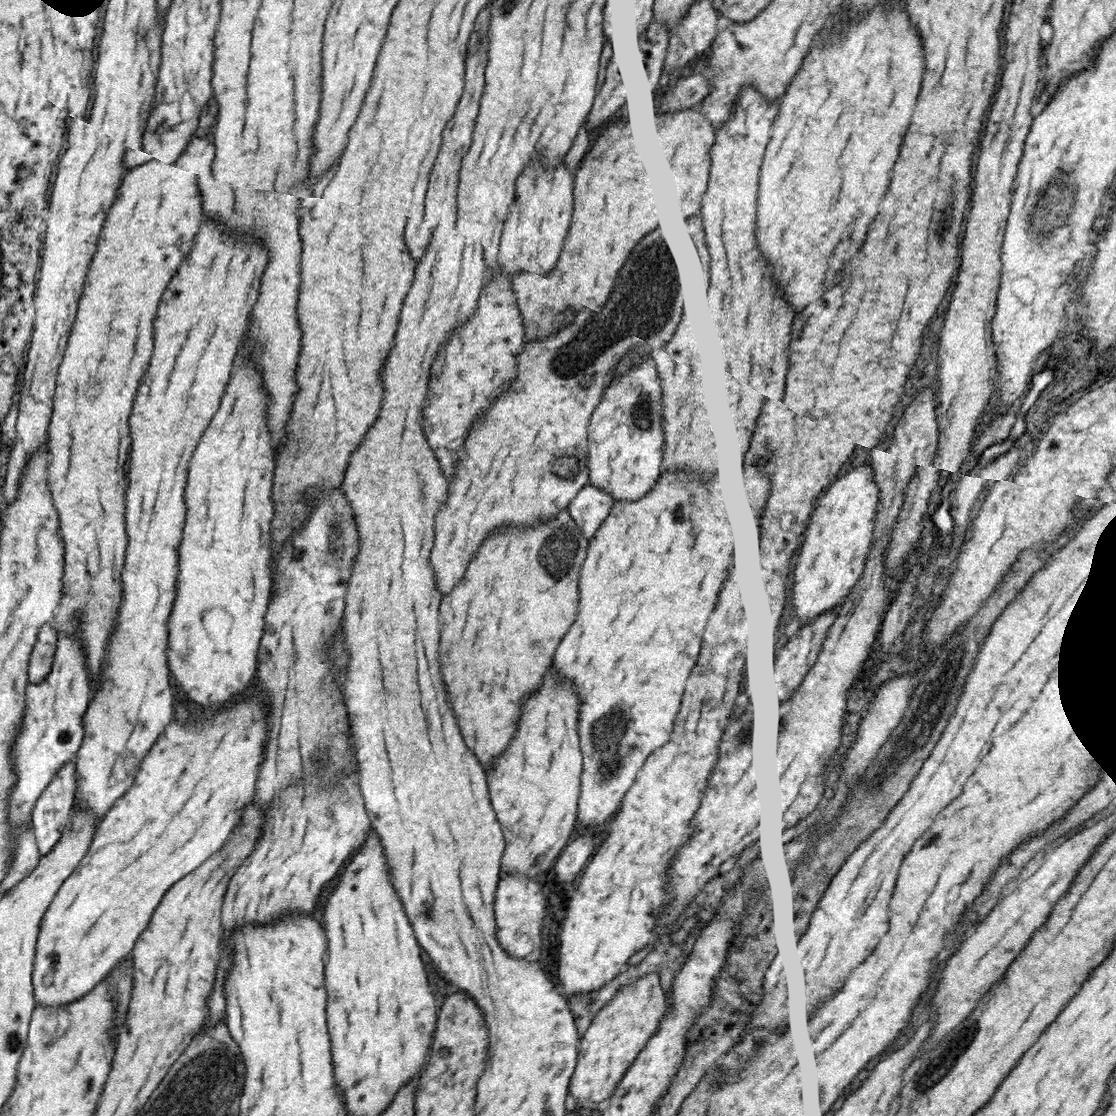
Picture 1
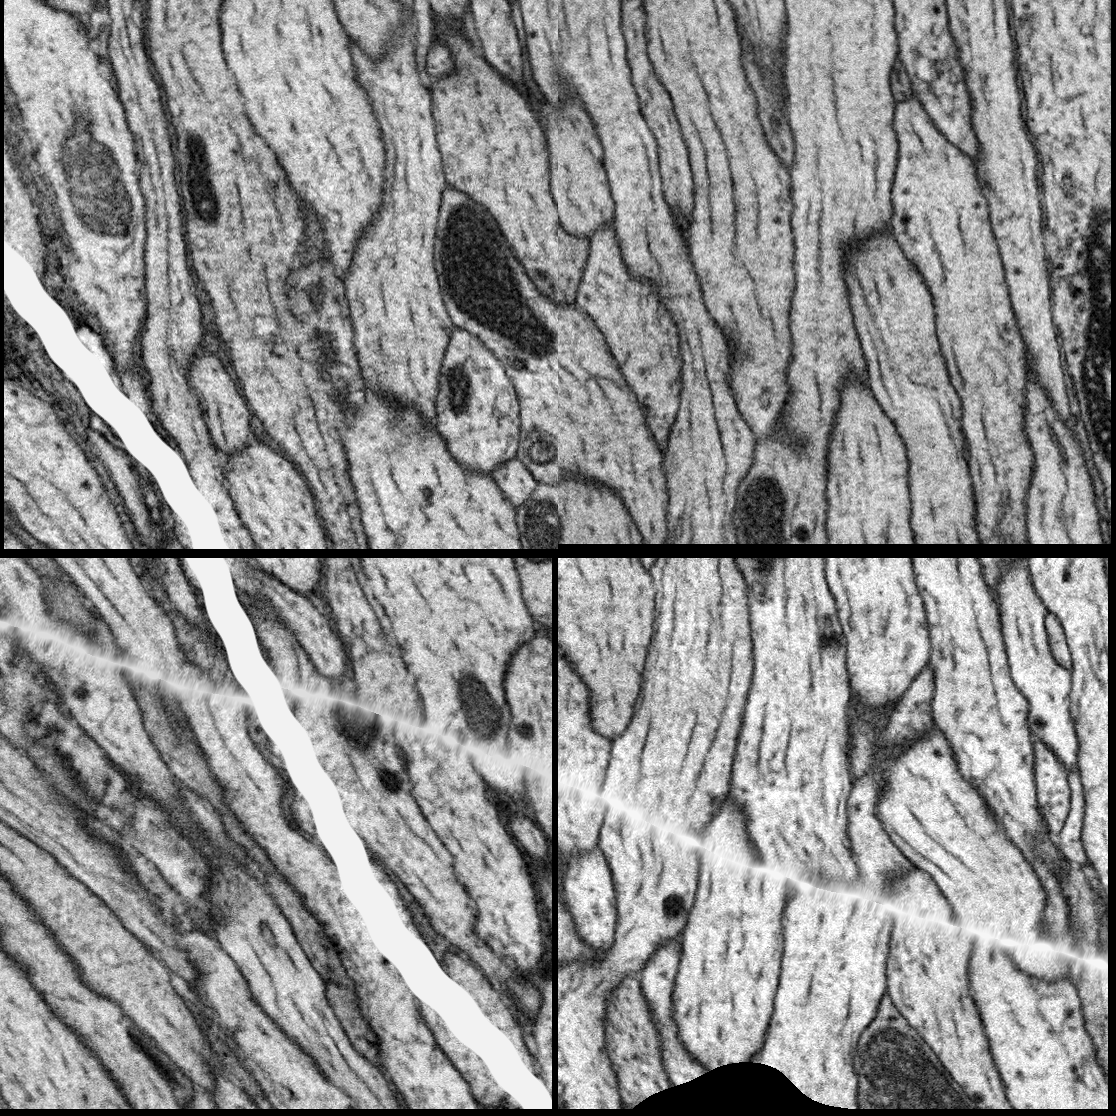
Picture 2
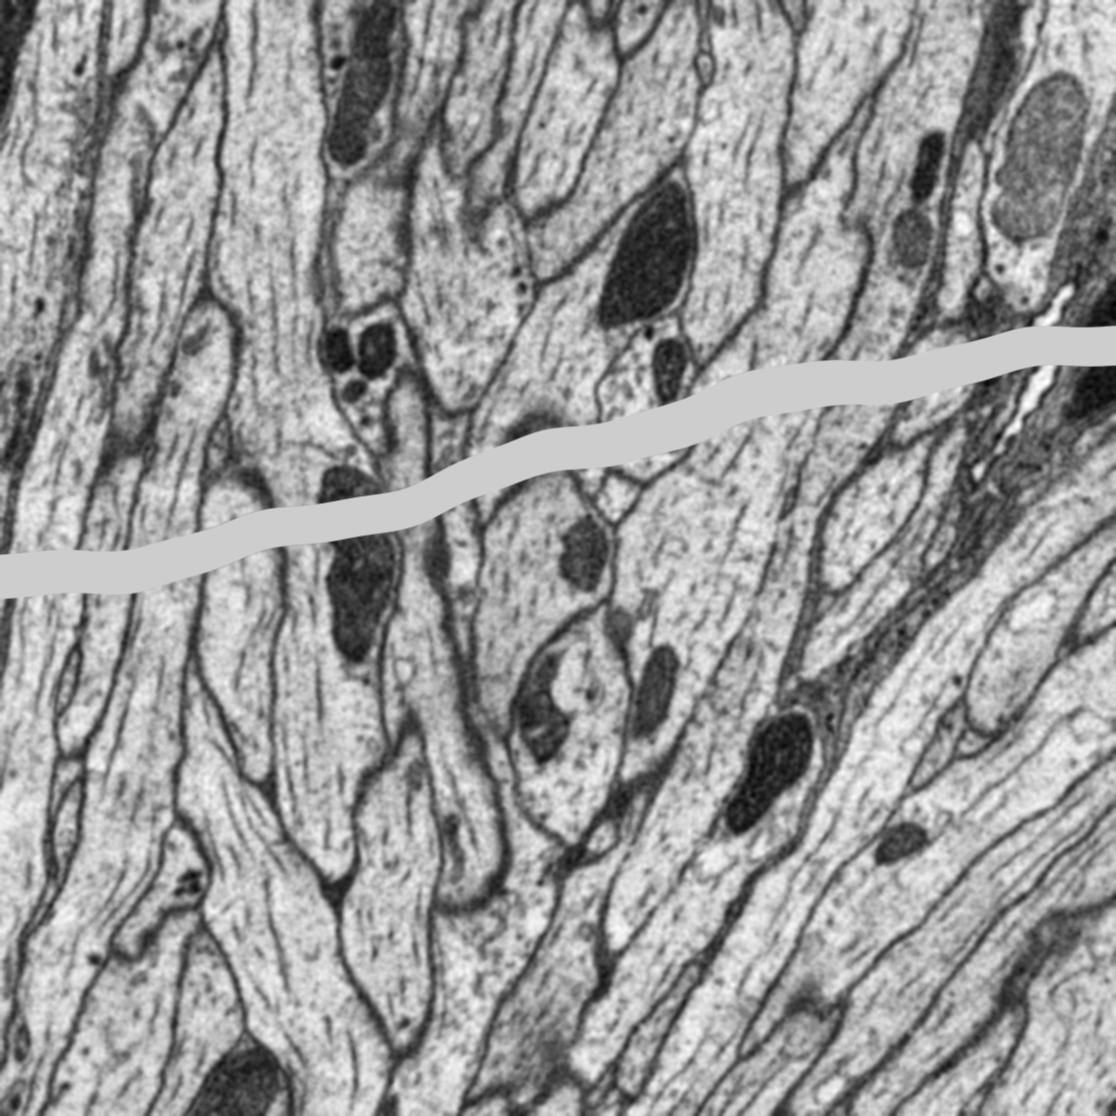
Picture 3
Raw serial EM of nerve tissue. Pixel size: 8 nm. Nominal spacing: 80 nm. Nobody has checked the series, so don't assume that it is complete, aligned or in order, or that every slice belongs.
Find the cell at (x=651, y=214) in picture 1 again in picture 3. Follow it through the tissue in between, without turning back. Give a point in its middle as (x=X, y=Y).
(x=646, y=123)

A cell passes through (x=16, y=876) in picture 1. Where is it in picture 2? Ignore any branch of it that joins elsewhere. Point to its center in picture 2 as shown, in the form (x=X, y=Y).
(x=1068, y=842)

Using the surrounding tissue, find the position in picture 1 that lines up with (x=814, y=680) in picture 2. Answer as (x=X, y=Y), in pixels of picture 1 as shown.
(x=284, y=695)

